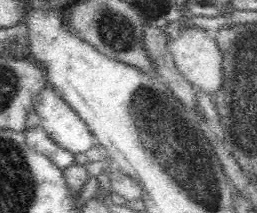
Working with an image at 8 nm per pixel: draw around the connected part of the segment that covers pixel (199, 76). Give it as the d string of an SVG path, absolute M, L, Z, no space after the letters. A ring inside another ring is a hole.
M192 27L181 30L168 41L169 53L181 75L208 94L219 91L223 83L223 60L215 38L215 34Z

